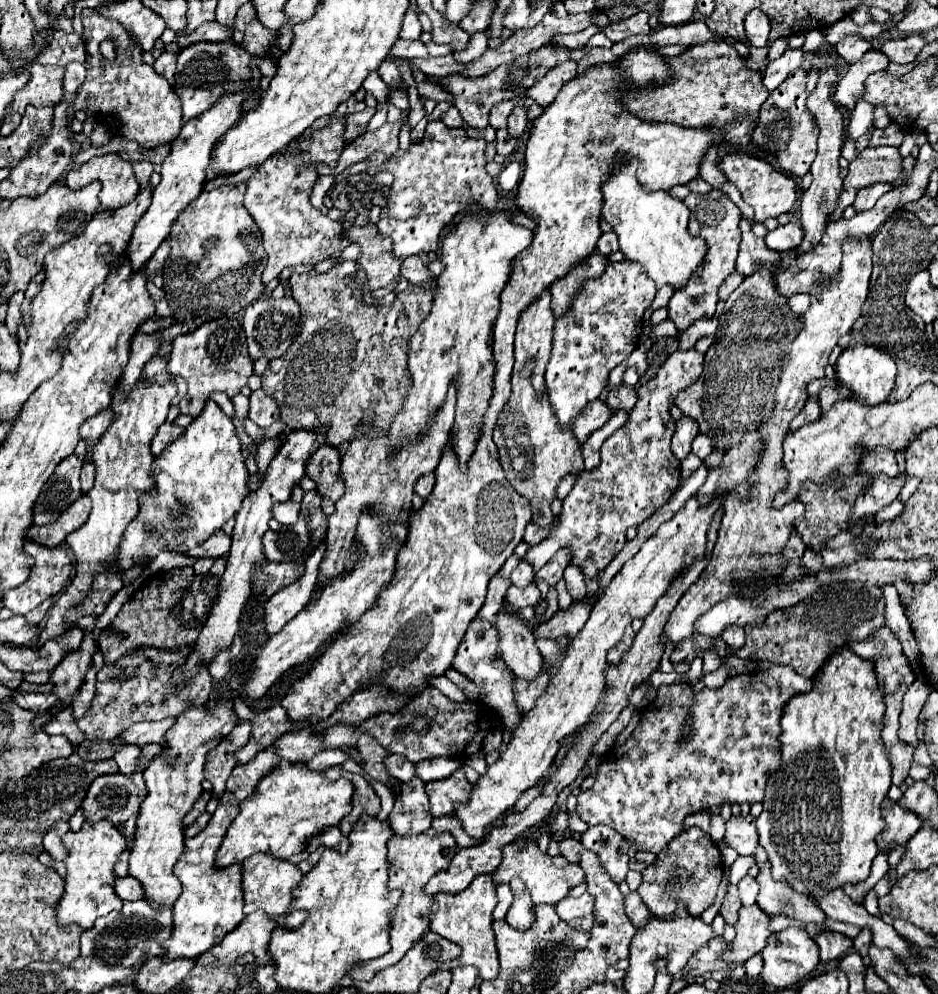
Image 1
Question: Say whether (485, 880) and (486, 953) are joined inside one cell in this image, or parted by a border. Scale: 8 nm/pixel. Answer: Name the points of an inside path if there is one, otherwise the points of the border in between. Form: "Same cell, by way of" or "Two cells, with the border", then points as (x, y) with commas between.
Same cell, by way of (476, 915)

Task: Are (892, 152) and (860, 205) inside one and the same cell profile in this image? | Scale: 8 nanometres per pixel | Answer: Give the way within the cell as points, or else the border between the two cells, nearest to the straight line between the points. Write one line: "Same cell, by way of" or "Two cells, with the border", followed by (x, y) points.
Two cells, with the border (852, 205), (855, 195), (862, 188), (877, 183), (895, 184)

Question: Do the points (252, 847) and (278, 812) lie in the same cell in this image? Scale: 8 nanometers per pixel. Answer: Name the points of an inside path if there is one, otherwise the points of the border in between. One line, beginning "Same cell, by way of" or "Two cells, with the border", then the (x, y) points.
Same cell, by way of (247, 848), (258, 813)

